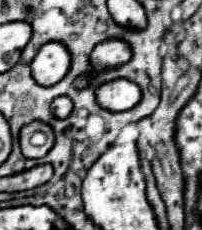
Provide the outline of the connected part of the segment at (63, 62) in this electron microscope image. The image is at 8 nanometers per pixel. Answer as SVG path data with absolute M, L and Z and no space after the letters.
M59 41L45 43L31 61L33 79L45 87L59 83L69 73L69 69L71 69L71 53Z

